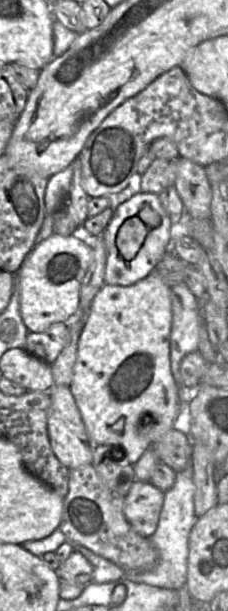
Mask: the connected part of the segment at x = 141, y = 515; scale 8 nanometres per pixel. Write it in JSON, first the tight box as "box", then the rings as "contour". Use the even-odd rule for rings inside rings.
{"box":[124,480,163,538],"contour":[[[135,480],[124,497],[124,516],[135,532],[149,538],[157,529],[163,502],[163,491],[150,482]]]}

